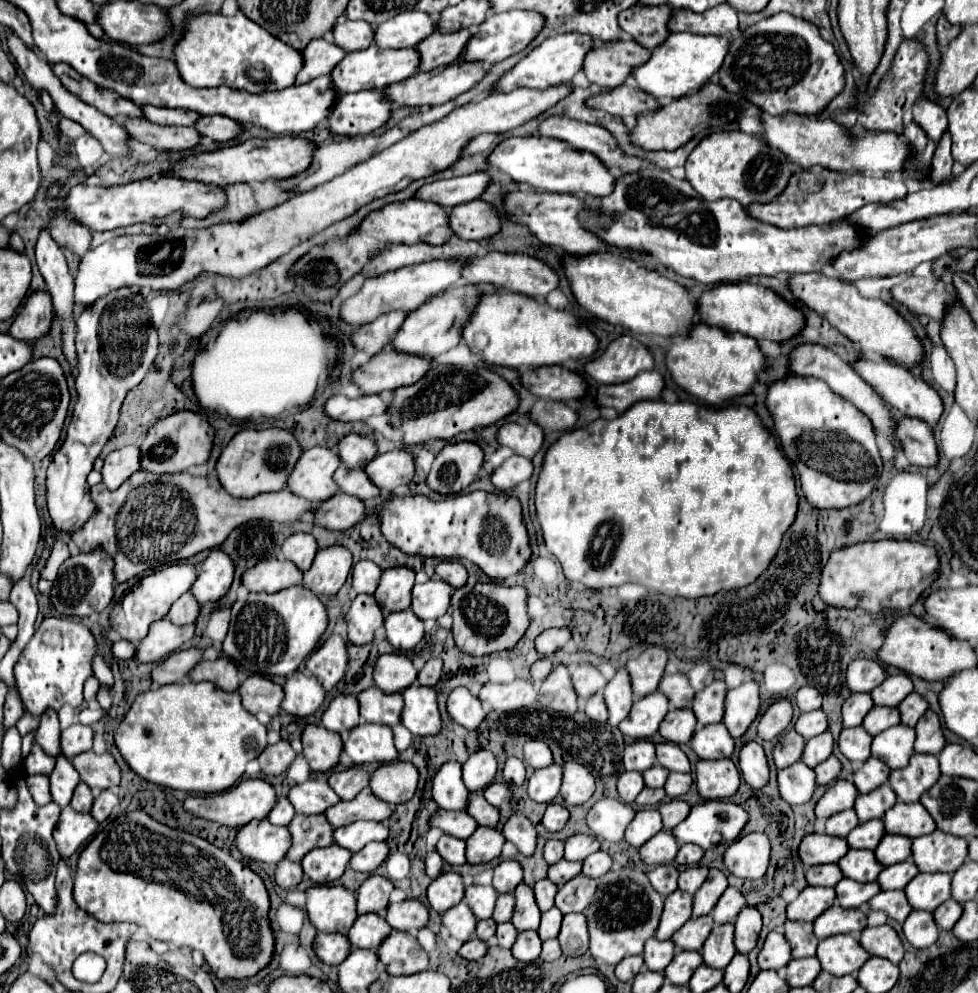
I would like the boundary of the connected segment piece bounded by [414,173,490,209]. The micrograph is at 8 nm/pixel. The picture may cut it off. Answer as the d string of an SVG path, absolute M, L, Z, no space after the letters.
M484 173L440 179L440 181L432 181L428 185L422 185L414 197L424 199L424 201L432 201L436 205L442 205L444 209L452 209L460 203L474 201L484 191L484 187L488 183L490 183L490 179Z

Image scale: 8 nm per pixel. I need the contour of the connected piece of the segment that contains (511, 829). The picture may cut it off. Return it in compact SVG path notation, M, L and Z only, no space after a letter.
M514 811L508 817L508 821L504 823L502 833L506 835L506 841L512 841L522 855L530 857L534 853L534 847L536 847L536 829L528 821L526 815Z

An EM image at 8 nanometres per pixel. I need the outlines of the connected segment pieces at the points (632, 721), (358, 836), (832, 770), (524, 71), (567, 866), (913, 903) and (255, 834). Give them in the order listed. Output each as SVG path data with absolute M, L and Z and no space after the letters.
M654 691L652 695L634 701L630 715L618 725L618 729L632 739L648 739L658 731L658 725L668 713L668 709L668 699L662 693Z
M356 821L346 827L334 829L334 843L348 849L348 851L360 851L370 841L386 841L388 827L380 821Z
M830 755L826 761L822 761L820 765L816 765L814 771L816 771L816 783L818 785L828 785L828 783L832 783L838 777L838 773L840 773L840 761L834 755Z
M554 35L542 45L534 47L522 61L518 61L510 71L506 71L494 85L494 91L512 91L516 87L528 89L548 89L560 83L570 83L572 77L582 69L582 61L592 47L592 39L588 35Z
M560 859L558 863L550 865L548 869L548 879L552 879L552 883L556 883L558 887L562 887L564 883L568 883L572 877L576 877L582 869L582 863L570 863Z
M918 873L906 885L906 899L912 909L932 913L940 903L950 897L950 875L948 873Z
M266 819L252 821L252 823L246 823L244 827L238 827L236 839L234 839L234 845L244 857L252 861L272 863L272 865L284 859L290 843L292 843L292 837L288 829L272 825Z

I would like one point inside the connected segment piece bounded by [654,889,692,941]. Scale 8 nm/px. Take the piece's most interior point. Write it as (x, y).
(678, 905)

